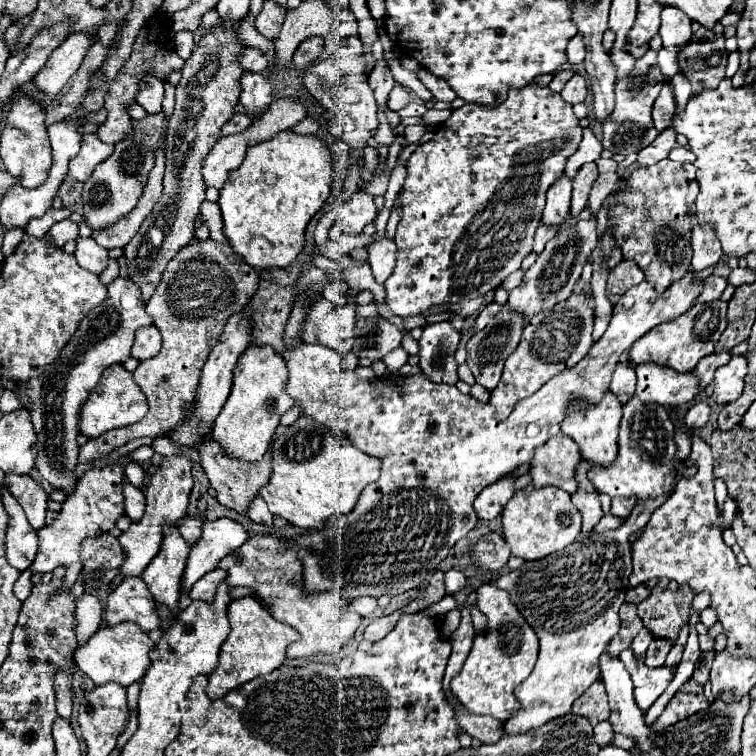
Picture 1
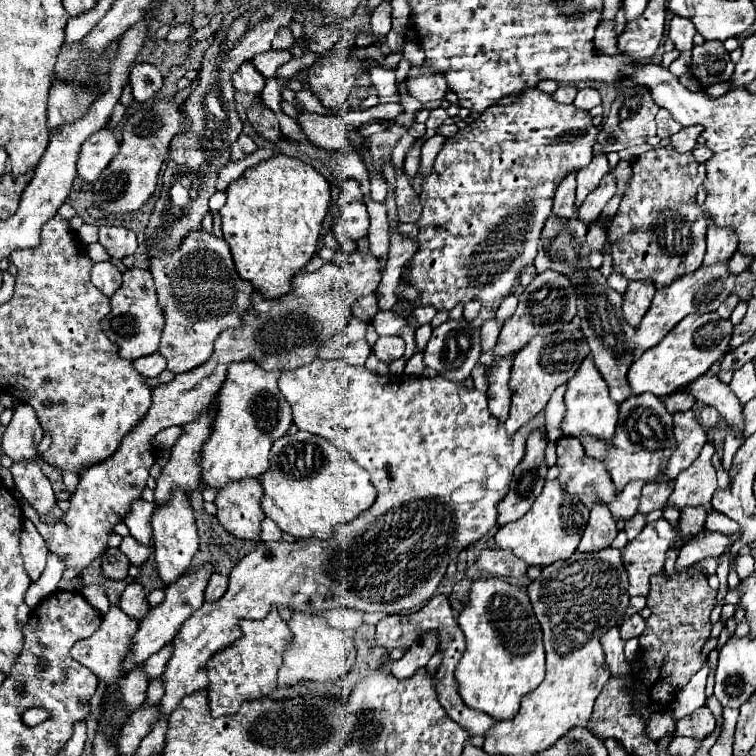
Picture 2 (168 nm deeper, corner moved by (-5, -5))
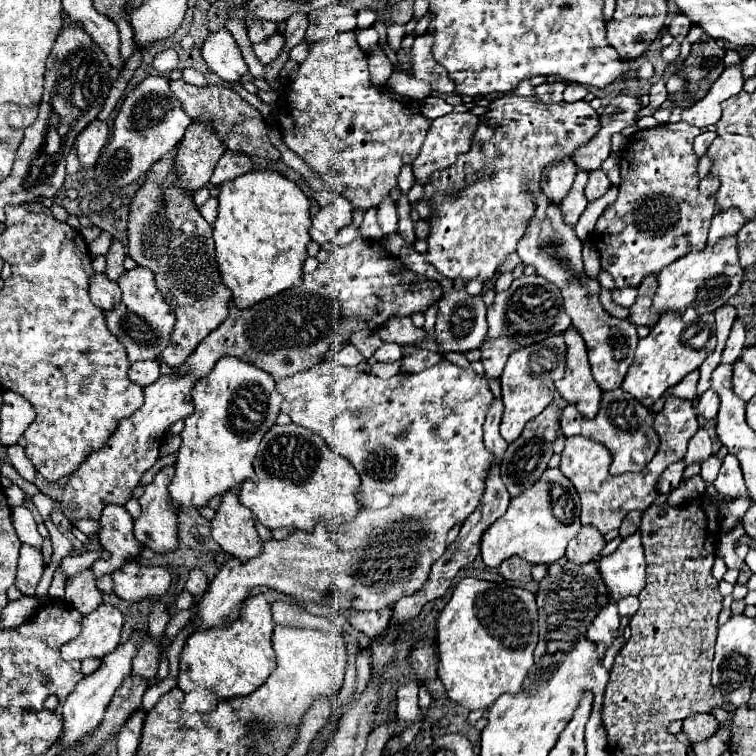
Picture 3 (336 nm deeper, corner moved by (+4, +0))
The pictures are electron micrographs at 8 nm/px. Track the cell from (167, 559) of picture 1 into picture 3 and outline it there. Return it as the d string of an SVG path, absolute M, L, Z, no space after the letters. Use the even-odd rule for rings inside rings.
M164 466L152 480L152 484L148 484L144 488L144 494L140 496L140 508L142 514L134 520L134 538L140 540L142 546L152 548L154 552L168 552L176 548L178 542L178 512L176 508L170 504L170 496L168 496L168 484L174 476L174 466Z

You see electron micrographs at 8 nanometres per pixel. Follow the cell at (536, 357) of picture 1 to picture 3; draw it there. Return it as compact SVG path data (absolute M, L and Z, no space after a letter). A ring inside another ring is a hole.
M556 334L550 342L544 342L544 344L538 342L538 344L526 346L508 358L504 374L500 378L502 402L504 402L500 434L506 442L514 442L522 434L524 426L554 400L556 396L554 382L562 378L564 364L566 364L566 344L564 344L562 334Z

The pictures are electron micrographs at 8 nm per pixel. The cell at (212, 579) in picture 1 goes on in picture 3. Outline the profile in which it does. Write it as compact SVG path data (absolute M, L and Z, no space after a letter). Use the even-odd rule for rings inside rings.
M194 568L190 570L190 576L188 576L188 582L186 582L186 590L194 596L194 598L200 598L208 588L208 580L206 580L206 574L200 570L200 568Z

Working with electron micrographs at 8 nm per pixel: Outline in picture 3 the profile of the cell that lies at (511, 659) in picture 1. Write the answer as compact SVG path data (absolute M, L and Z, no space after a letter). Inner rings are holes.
M462 578L436 622L438 678L454 702L468 710L486 708L498 696L522 690L522 682L534 664L536 644L538 608L530 590Z

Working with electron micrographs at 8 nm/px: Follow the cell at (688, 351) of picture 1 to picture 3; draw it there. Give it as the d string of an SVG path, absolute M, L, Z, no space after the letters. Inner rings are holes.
M694 308L682 314L664 314L650 334L638 342L636 358L622 382L622 390L650 408L668 388L676 386L688 372L700 368L706 356L710 356L714 350L714 324L714 314L698 314Z

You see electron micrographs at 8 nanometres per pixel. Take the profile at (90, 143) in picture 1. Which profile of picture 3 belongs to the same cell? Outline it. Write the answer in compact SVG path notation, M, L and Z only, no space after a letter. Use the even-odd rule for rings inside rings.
M102 120L90 122L90 126L86 126L86 130L80 132L80 136L76 140L76 152L78 152L78 158L84 168L92 168L96 164L100 150L108 142L106 140L108 136L110 136L108 124Z

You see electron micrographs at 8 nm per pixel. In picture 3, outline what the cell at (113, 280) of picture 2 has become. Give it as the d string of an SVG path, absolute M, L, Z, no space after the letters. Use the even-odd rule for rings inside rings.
M94 274L90 280L90 298L102 310L110 312L120 302L120 288L116 282L110 282L106 274Z

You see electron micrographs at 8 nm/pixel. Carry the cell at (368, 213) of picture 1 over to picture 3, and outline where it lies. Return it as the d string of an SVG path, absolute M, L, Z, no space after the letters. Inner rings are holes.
M336 196L328 206L320 208L312 218L310 236L314 242L332 242L340 228L352 224L352 204L344 196Z

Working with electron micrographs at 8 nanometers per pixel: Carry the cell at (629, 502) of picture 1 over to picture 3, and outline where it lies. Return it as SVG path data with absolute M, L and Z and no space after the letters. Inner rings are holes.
M680 460L680 462L674 462L674 464L670 464L670 466L666 468L666 472L662 474L660 484L658 484L660 494L668 494L668 492L672 492L672 490L680 484L682 474L684 474L684 468L686 468L686 464L682 464L682 460Z

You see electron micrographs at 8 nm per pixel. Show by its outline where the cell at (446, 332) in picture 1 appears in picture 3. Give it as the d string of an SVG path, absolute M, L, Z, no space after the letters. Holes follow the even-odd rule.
M464 288L450 290L438 300L438 314L436 314L436 340L440 348L452 352L468 352L480 348L482 340L486 338L486 306L482 296L470 296Z

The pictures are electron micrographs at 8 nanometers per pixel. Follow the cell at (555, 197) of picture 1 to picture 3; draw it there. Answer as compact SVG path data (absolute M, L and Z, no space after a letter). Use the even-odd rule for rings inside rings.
M570 158L560 160L552 166L546 168L546 174L542 178L542 192L554 202L560 204L562 198L566 196L566 192L572 188L576 176L576 166Z

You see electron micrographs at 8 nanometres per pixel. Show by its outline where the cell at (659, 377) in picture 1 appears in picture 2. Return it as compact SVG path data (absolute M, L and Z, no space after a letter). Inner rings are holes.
M703 375L699 377L699 381L691 381L691 385L685 385L679 391L693 395L697 403L715 407L725 417L729 427L735 429L743 427L743 415L741 415L743 405L733 395L733 391L719 381L717 375Z

